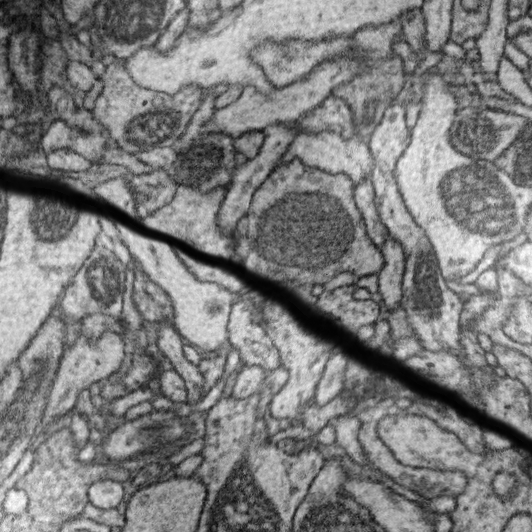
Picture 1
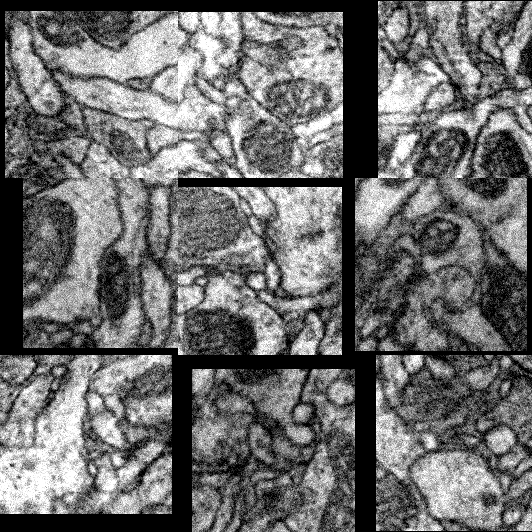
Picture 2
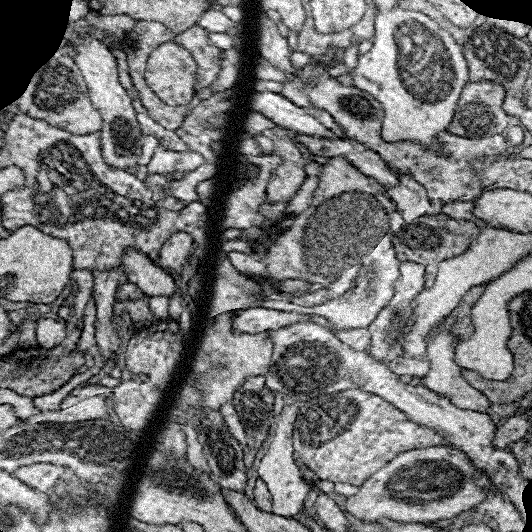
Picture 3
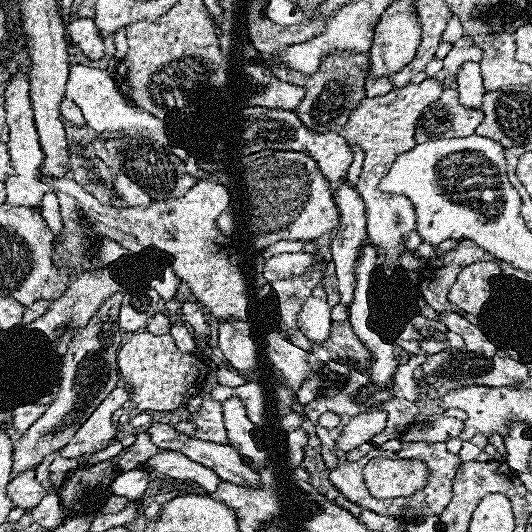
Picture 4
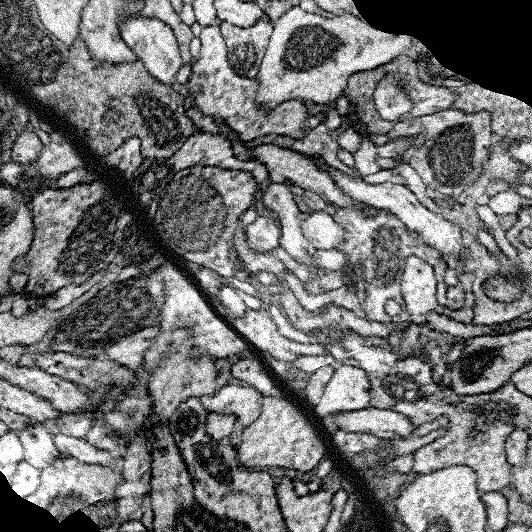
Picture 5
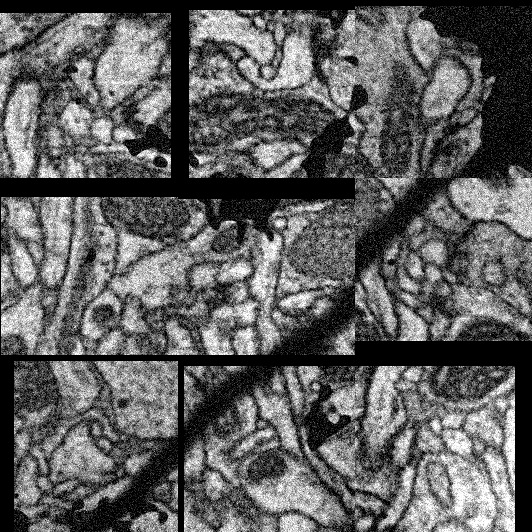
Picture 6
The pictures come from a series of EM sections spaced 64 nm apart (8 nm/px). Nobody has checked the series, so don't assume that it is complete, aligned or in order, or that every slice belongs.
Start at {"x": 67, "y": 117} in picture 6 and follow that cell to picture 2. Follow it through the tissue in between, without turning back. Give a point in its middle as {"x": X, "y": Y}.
{"x": 412, "y": 82}

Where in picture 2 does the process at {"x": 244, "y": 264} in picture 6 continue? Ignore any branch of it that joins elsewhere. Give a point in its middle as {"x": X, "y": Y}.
{"x": 262, "y": 208}

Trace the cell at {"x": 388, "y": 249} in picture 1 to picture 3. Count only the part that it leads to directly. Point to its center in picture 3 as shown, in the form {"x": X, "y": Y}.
{"x": 307, "y": 121}

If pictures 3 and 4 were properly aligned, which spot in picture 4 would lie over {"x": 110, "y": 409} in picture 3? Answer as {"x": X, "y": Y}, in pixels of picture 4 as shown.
{"x": 127, "y": 379}

